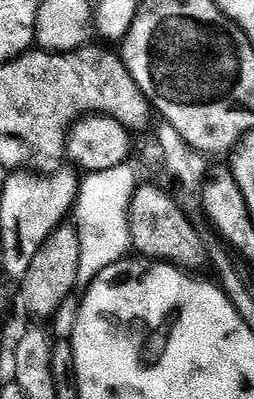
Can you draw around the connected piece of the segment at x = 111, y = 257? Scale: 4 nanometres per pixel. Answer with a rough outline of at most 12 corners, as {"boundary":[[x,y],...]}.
{"boundary":[[128,163],[82,177],[73,208],[92,281],[126,253]]}

